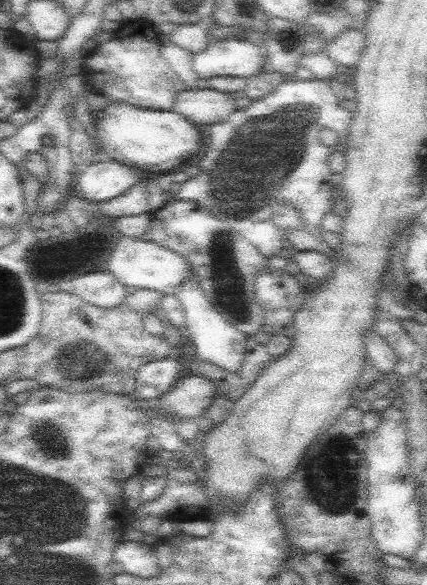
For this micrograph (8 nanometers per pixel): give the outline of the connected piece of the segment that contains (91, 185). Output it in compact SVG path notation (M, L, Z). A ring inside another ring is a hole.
M105 157L103 161L93 162L82 170L75 182L87 200L103 202L125 194L148 174L142 168Z

